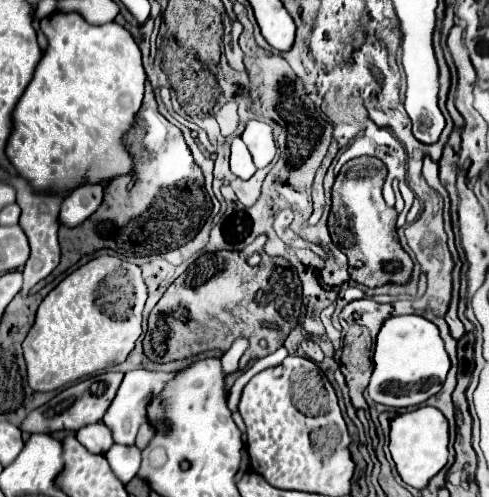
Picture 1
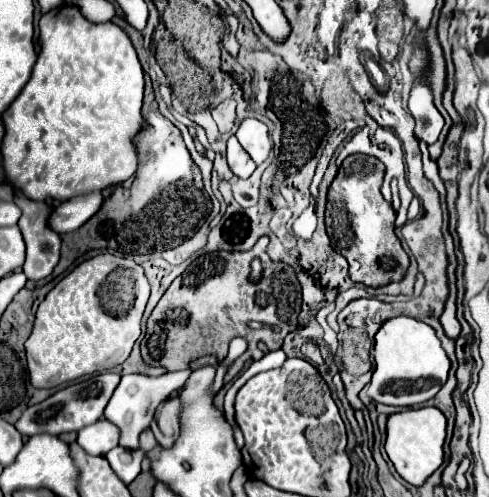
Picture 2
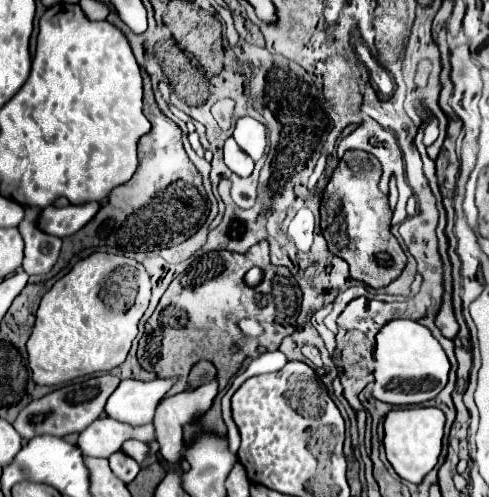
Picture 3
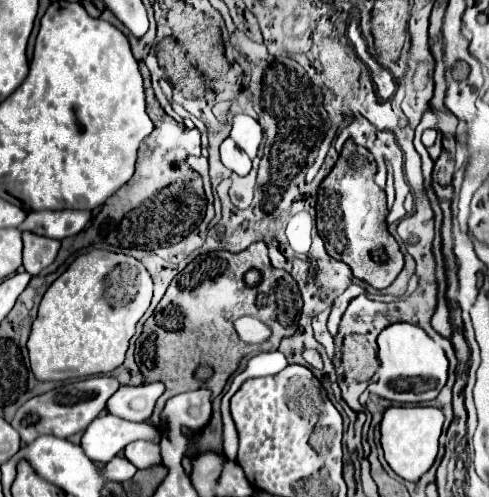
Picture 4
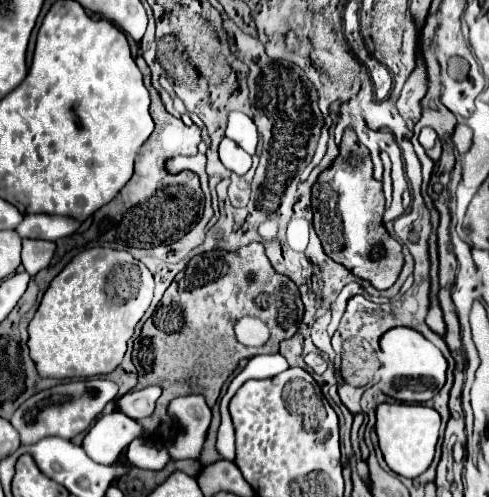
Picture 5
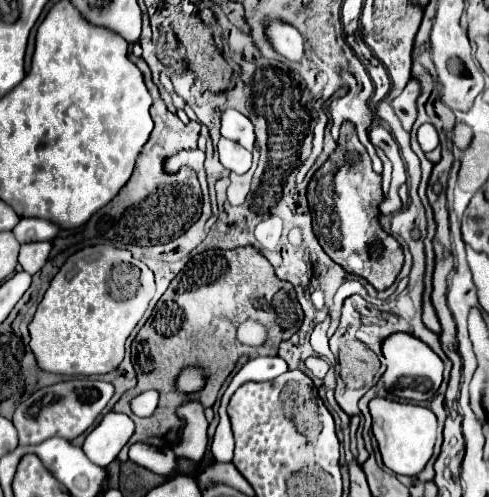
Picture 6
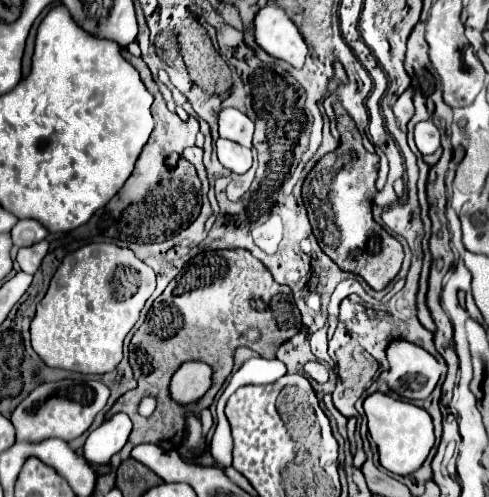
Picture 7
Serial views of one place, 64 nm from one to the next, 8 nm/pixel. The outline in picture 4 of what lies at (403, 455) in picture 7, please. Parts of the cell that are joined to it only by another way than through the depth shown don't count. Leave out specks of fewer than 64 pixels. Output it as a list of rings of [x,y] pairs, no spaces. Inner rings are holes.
[[[390,406],[382,414],[380,444],[388,466],[404,480],[420,480],[424,472],[434,464],[438,454],[438,438],[442,434],[444,414],[438,408],[426,406]]]

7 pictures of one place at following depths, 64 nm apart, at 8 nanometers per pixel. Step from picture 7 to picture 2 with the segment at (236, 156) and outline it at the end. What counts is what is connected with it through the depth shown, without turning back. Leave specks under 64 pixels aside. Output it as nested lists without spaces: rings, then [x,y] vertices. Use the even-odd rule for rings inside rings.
[[[230,136],[230,138],[228,138],[226,158],[228,158],[230,170],[232,170],[238,178],[248,178],[248,176],[256,170],[256,164],[254,164],[252,158],[244,152],[244,148],[240,148],[240,142],[236,140],[236,136]]]

